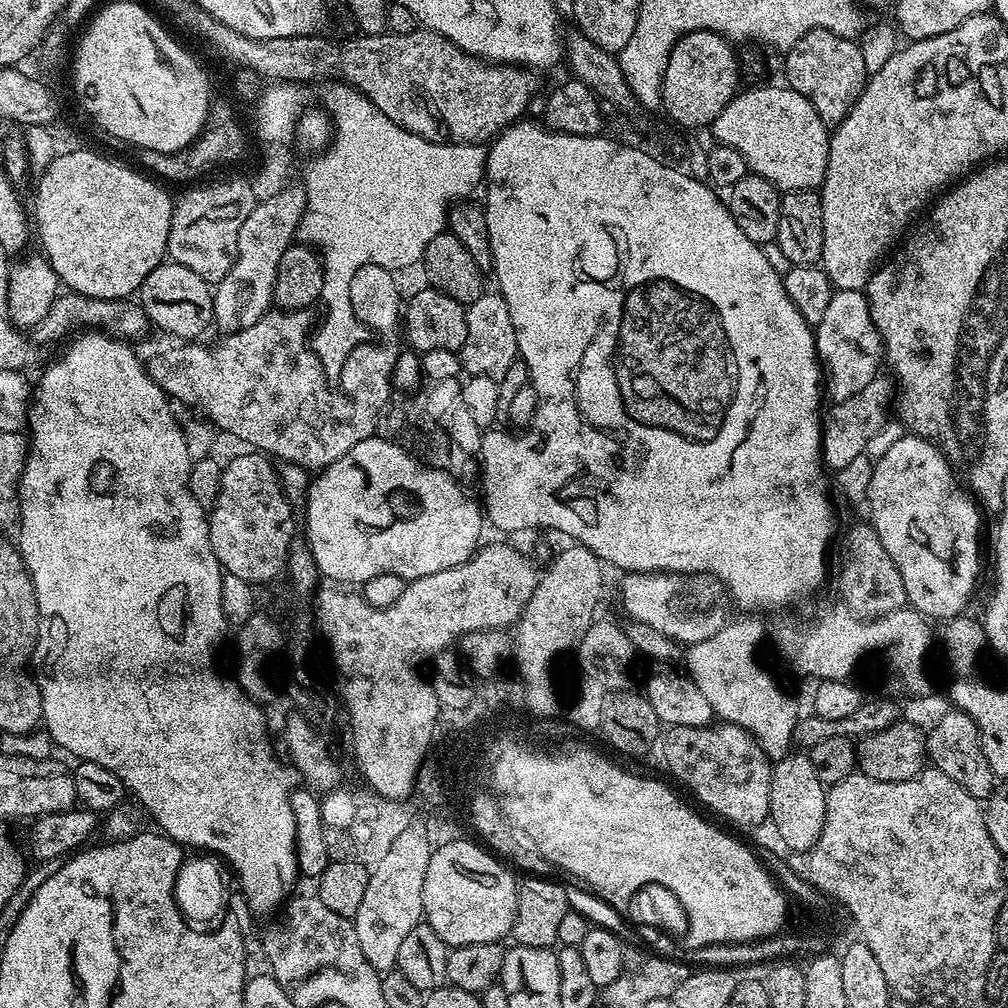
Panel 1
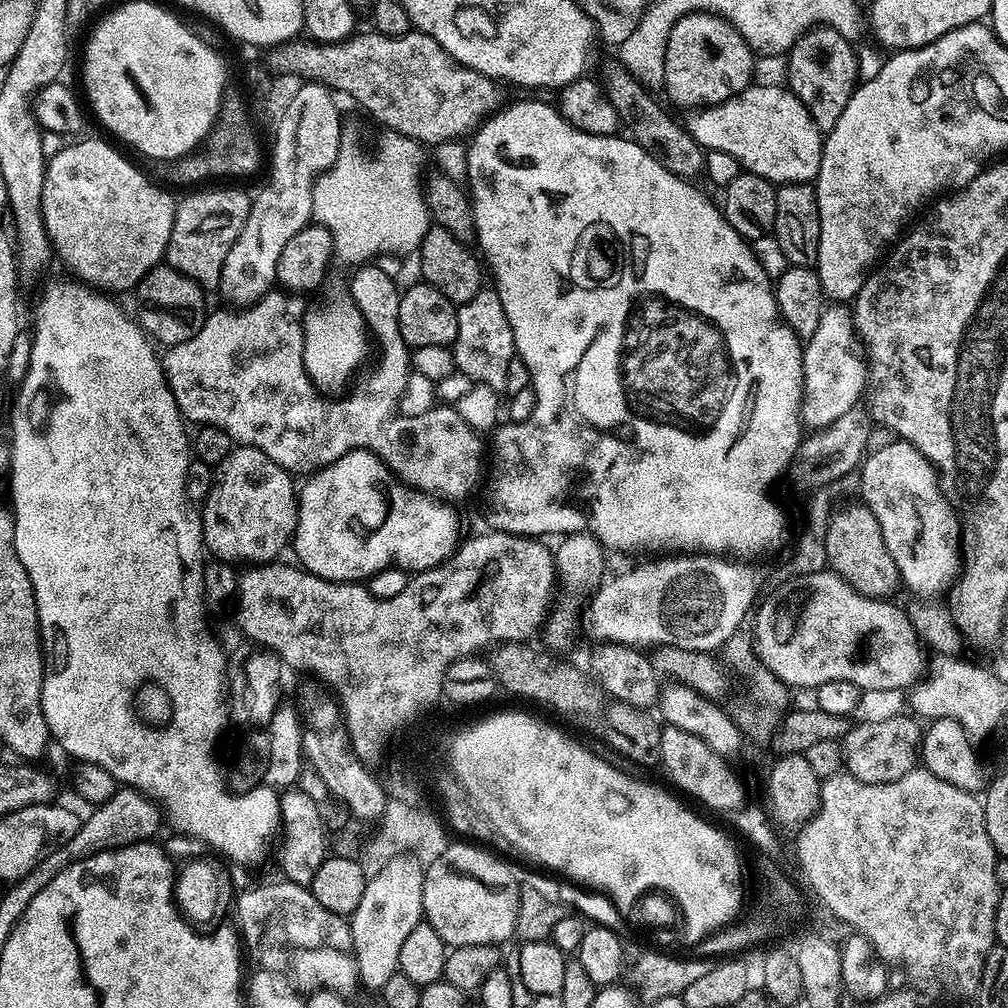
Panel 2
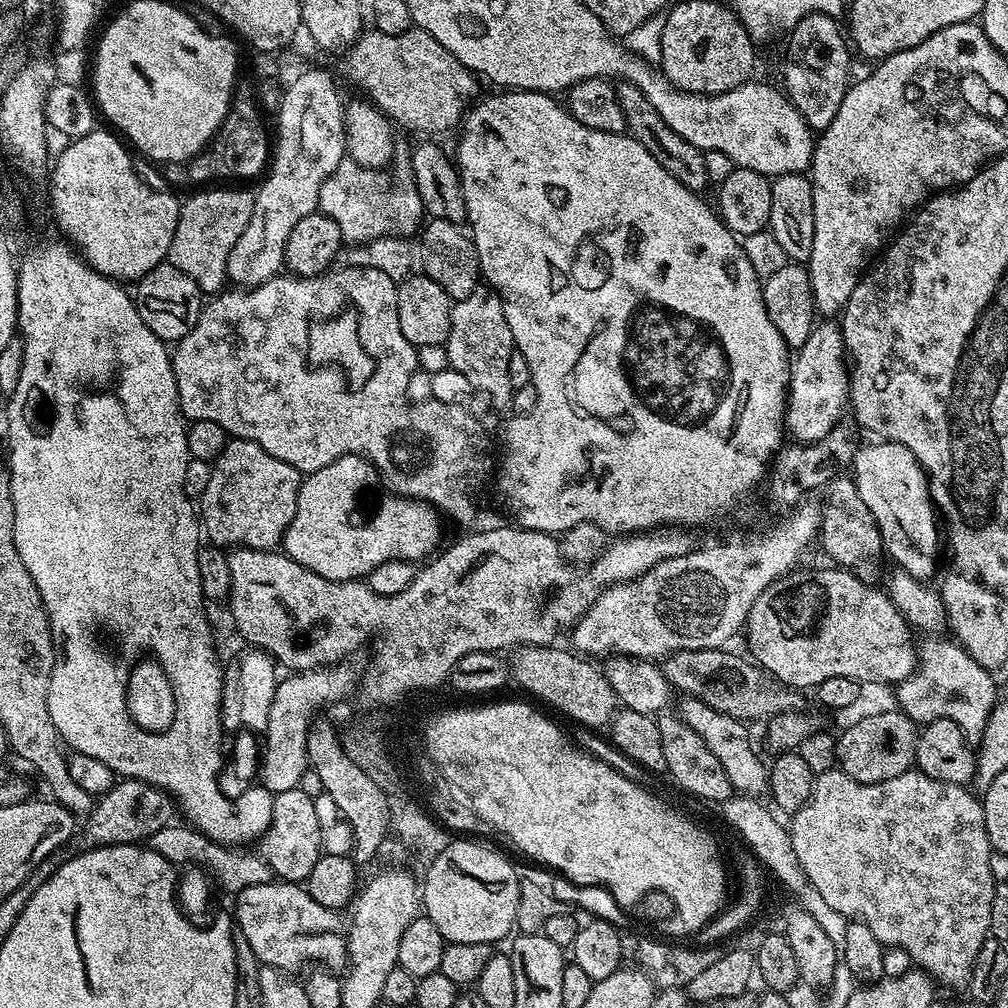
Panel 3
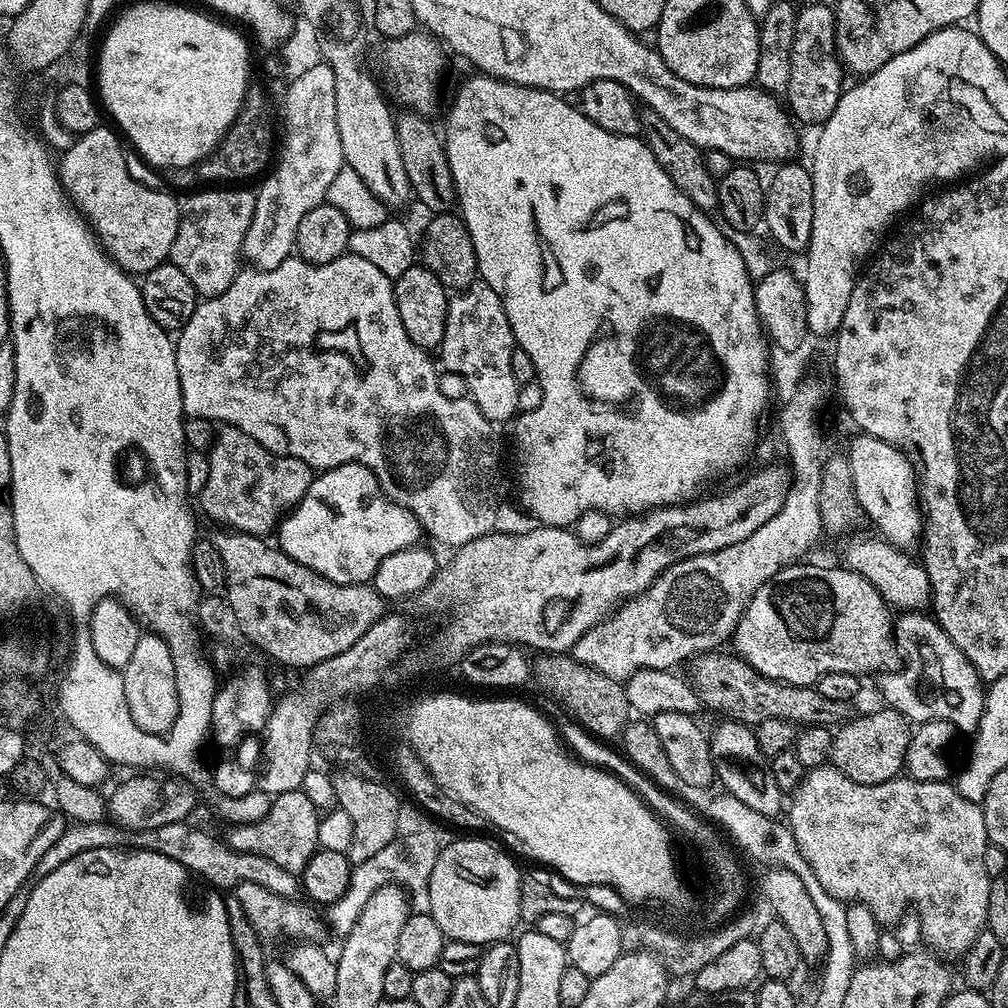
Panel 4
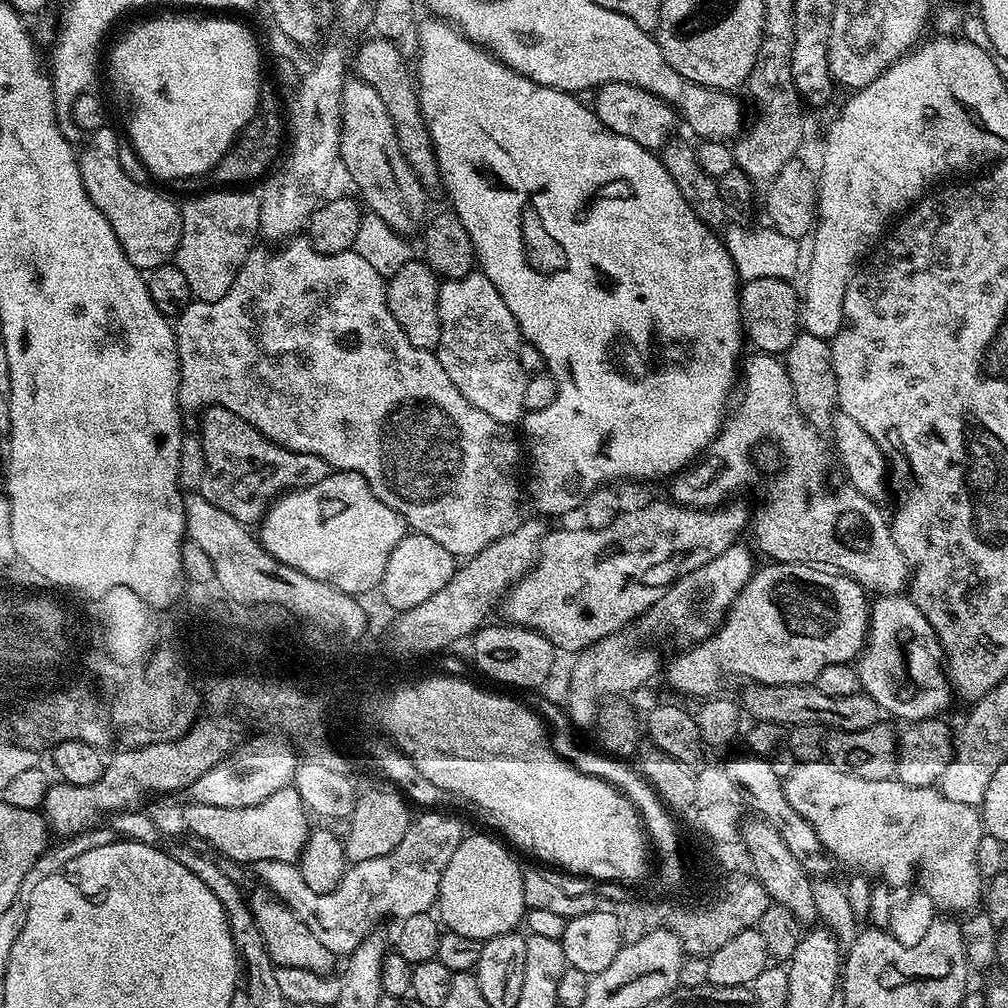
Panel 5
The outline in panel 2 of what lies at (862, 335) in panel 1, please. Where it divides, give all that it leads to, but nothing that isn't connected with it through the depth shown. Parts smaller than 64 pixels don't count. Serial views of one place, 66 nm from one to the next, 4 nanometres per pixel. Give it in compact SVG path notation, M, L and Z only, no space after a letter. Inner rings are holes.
M842 302L829 303L803 349L801 421L807 429L817 430L856 406L870 380L866 350L856 333L851 307Z

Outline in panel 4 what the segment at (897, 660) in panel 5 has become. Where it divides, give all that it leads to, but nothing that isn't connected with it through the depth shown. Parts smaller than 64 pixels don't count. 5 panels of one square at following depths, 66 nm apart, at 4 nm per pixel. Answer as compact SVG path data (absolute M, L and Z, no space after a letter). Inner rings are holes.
M920 610L904 612L895 617L894 639L902 660L904 656L904 665L900 669L897 667L895 670L885 671L879 677L881 678L880 692L884 695L883 703L901 712L913 725L945 720L961 733L972 734L982 716L986 688L974 670L974 666L966 658L966 654L962 654L962 650L958 650L958 646L950 642L946 630L942 630L931 615Z

